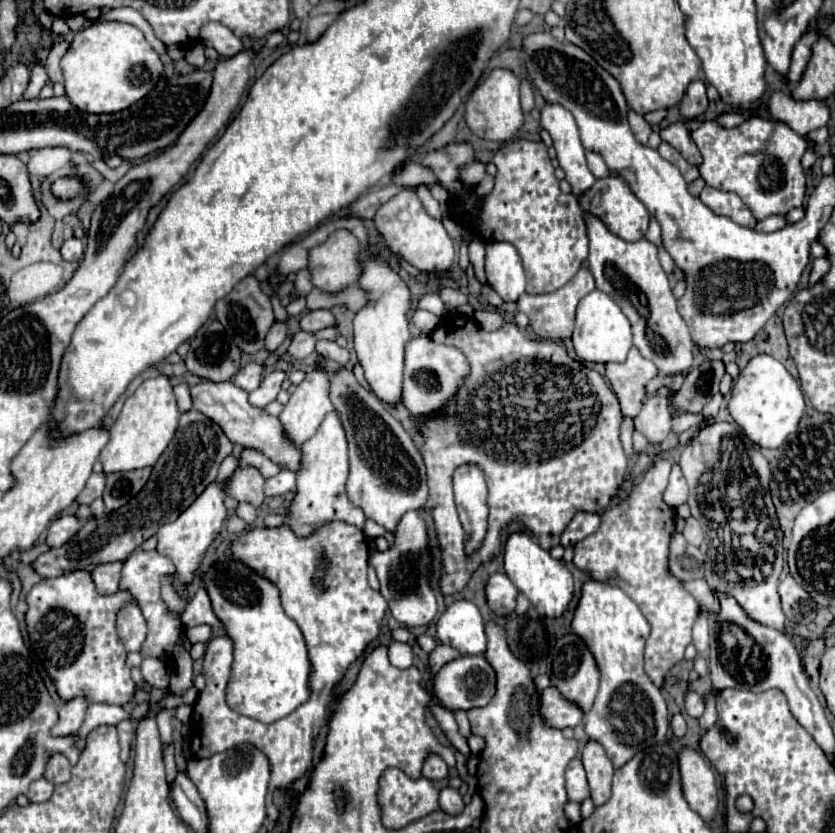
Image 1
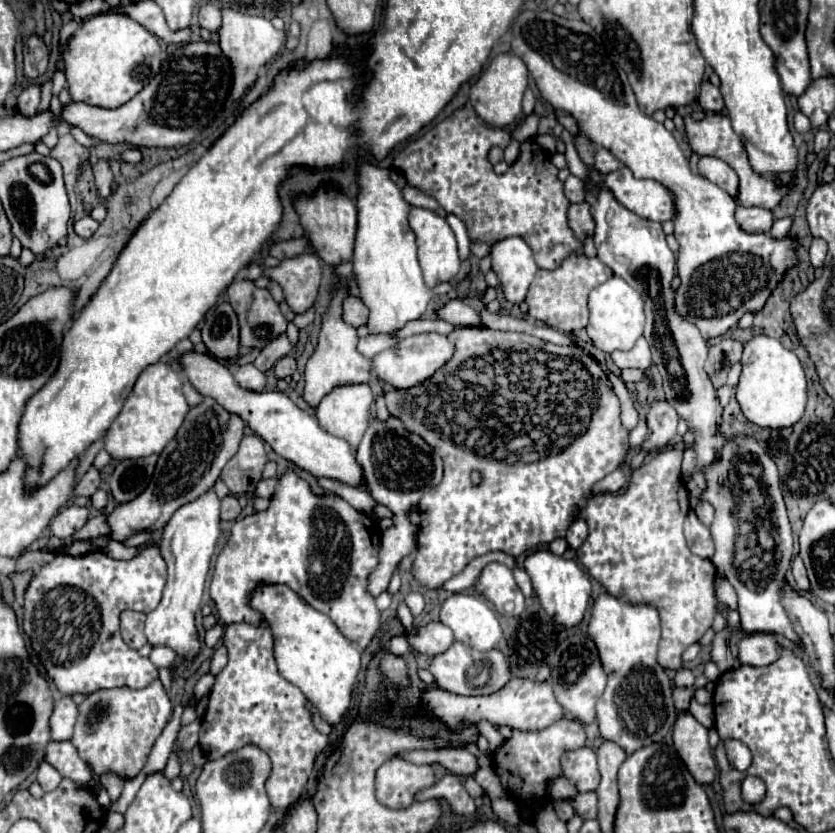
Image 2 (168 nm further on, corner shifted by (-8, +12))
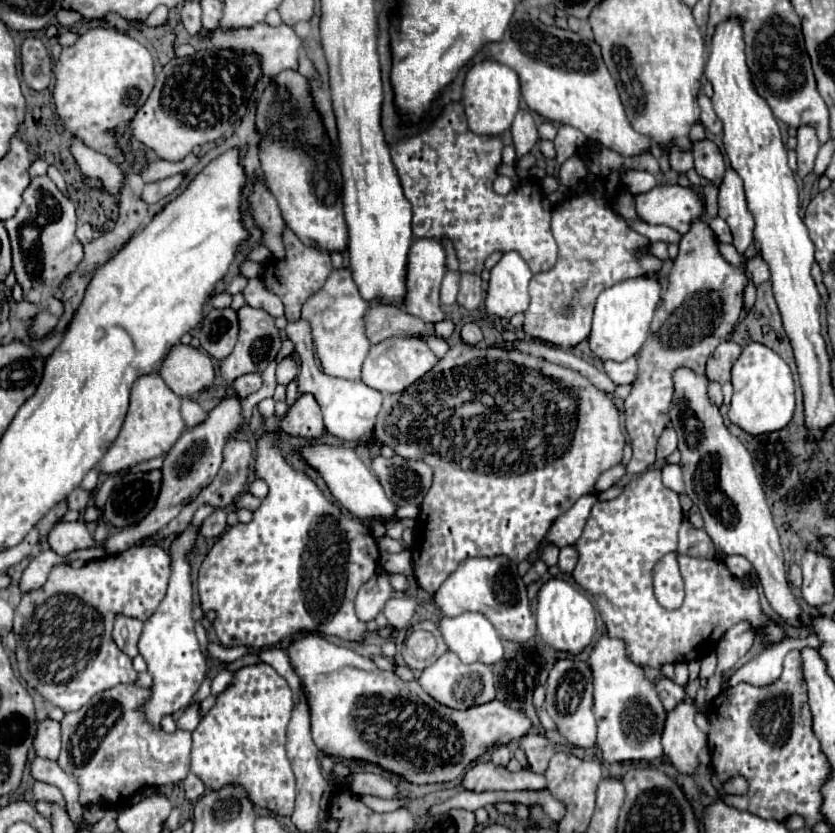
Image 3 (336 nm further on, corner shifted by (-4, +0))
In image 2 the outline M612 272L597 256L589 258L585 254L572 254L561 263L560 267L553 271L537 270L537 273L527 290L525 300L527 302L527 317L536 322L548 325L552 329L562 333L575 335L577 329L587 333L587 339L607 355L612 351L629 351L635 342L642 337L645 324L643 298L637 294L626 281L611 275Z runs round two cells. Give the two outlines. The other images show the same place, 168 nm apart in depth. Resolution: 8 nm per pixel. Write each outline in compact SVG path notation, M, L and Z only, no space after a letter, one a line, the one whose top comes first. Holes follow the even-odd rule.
M583 253L572 254L553 271L537 270L524 300L529 306L527 317L570 335L577 334L573 332L577 329L585 331L590 317L588 295L595 286L610 279L611 274L611 270L597 256L589 258Z
M610 276L602 285L595 286L588 295L590 317L584 334L601 351L607 355L612 351L629 351L642 337L645 324L643 298L637 294L626 281Z

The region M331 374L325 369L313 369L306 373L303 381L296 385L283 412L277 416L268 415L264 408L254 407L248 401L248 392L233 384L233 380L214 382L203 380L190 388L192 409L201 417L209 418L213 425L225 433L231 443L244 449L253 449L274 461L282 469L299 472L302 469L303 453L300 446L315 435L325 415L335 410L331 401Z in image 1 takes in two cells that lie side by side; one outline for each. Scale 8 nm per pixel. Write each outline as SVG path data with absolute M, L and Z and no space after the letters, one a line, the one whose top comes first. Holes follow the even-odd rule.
M321 367L306 373L303 381L296 385L294 393L290 395L289 402L284 405L279 419L295 445L303 446L303 442L315 435L325 415L335 410L330 397L330 376Z
M203 380L190 388L190 394L192 409L196 409L201 417L209 418L217 429L225 433L231 443L263 453L263 456L274 461L282 469L291 472L299 472L299 469L302 469L302 449L287 436L279 416L273 417L268 415L264 408L251 405L248 401L248 392L234 385L233 380L223 382Z

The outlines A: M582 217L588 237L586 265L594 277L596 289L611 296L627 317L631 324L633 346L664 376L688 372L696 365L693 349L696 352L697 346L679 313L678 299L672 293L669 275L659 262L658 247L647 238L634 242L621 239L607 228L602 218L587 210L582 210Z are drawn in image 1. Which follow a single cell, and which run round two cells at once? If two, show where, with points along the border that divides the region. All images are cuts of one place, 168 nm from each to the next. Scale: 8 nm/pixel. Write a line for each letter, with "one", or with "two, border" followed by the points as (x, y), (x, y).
A: one

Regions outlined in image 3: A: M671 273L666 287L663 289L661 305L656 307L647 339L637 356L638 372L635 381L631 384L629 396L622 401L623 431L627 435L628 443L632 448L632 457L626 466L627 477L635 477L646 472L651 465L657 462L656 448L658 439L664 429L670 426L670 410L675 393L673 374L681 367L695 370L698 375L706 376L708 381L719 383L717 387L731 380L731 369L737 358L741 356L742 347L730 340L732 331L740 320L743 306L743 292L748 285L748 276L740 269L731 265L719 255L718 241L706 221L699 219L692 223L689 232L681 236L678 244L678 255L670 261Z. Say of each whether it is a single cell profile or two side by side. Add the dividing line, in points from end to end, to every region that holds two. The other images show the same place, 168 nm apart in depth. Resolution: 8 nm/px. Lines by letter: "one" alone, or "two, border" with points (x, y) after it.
A: two, border (729, 340), (724, 339), (706, 360), (706, 375)

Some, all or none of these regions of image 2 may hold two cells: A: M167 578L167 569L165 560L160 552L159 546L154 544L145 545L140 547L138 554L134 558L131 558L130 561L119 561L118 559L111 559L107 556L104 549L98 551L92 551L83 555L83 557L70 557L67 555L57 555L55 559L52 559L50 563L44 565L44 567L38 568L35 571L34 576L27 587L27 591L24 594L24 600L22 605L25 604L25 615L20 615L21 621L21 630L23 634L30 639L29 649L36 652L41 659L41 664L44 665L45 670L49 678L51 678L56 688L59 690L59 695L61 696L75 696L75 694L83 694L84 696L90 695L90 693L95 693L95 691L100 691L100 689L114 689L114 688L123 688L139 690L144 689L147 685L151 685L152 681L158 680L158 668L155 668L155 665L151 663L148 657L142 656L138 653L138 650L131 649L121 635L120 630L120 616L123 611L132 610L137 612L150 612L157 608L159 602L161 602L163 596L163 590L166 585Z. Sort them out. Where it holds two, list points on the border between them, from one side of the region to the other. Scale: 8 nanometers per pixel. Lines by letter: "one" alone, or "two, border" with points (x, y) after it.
A: one

